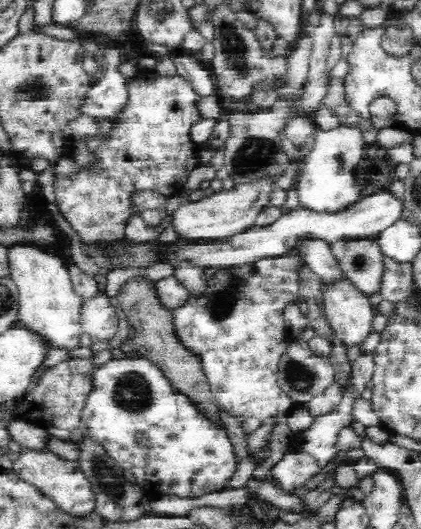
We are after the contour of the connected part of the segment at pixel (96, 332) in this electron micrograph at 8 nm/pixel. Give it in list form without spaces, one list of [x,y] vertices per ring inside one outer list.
[[[100,294],[82,300],[80,326],[84,334],[96,342],[110,341],[117,331],[117,315],[110,305],[109,297]]]

